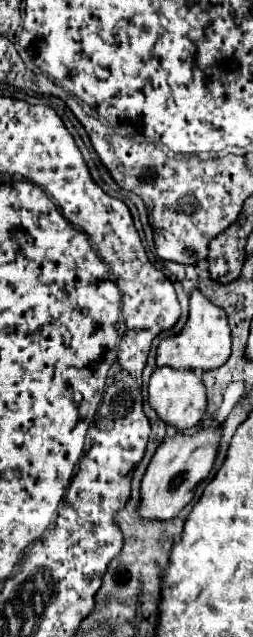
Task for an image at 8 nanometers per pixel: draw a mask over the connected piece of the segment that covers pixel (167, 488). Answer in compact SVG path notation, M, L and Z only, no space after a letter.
M202 425L194 433L176 431L172 437L164 437L142 479L140 517L156 521L176 517L180 509L194 497L196 487L208 477L210 469L214 467L220 439L222 425Z

